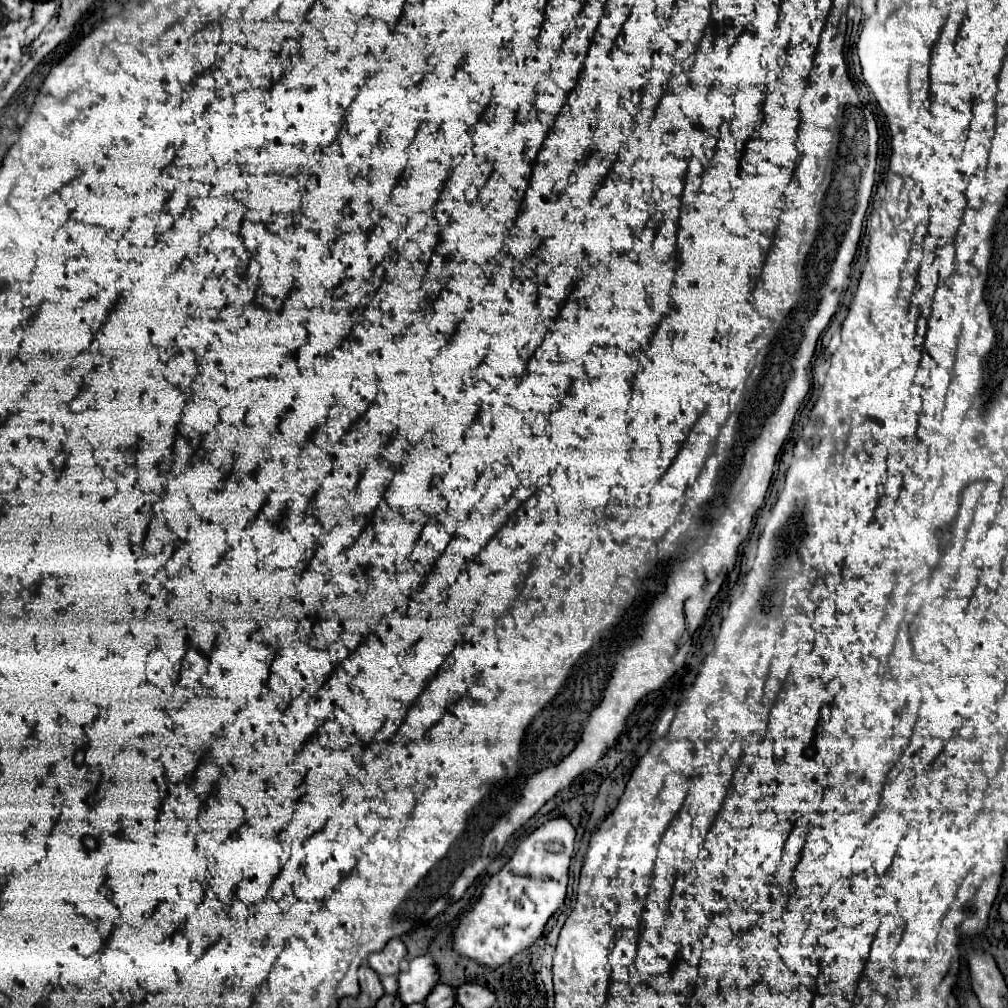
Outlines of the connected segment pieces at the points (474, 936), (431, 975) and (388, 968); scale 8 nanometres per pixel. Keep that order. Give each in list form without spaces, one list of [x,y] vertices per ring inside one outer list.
[[[563,816],[545,820],[535,832],[521,840],[511,860],[489,880],[479,902],[465,912],[453,928],[453,952],[483,968],[497,970],[515,954],[531,948],[541,936],[547,920],[565,902],[573,840],[575,828]]]
[[[419,956],[409,962],[409,968],[397,974],[397,998],[409,1006],[415,1002],[425,1002],[425,996],[433,990],[439,980],[439,972],[429,956]]]
[[[393,938],[385,944],[383,950],[375,952],[369,956],[369,966],[379,974],[379,976],[385,976],[385,974],[397,974],[399,972],[399,964],[401,960],[405,958],[407,954],[407,948],[401,940]]]

